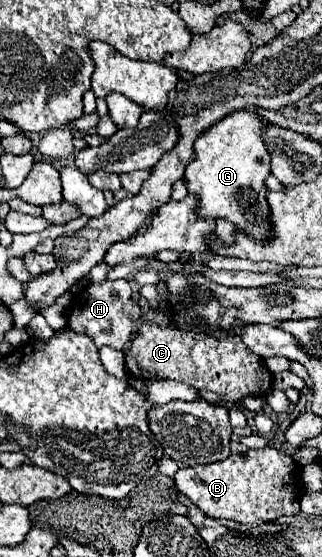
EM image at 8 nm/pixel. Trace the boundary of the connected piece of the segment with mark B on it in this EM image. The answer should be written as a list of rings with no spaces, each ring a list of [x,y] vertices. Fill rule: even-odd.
[[[232,441],[230,457],[202,467],[178,469],[178,473],[174,475],[174,483],[178,491],[186,495],[208,517],[260,525],[266,521],[274,521],[280,515],[296,515],[300,511],[300,483],[294,471],[294,459],[274,447],[248,449],[242,447],[242,443]]]

